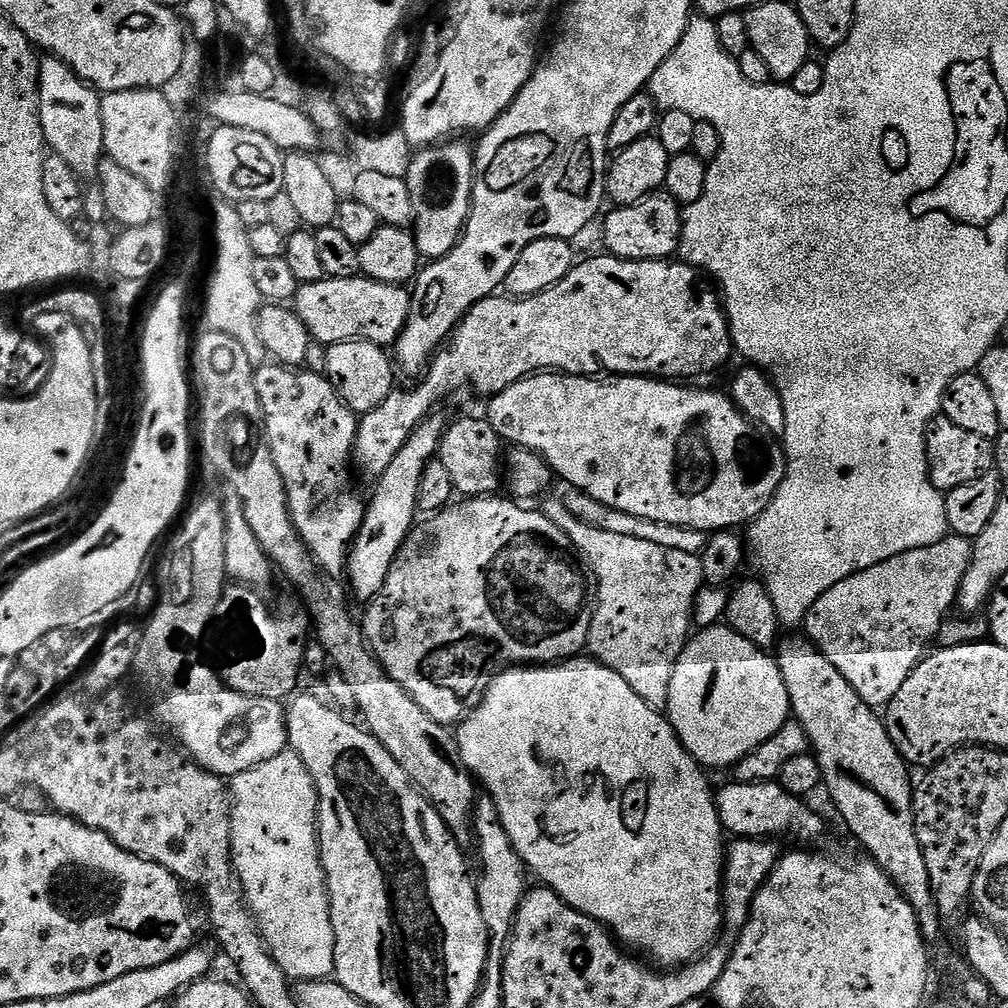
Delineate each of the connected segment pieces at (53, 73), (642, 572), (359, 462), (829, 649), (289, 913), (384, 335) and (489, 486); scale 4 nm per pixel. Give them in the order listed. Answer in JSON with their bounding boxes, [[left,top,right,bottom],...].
[[40,55,105,181],[542,498,706,709],[352,254,734,482],[802,534,973,710],[230,750,336,982],[294,274,412,346],[438,416,502,497]]

